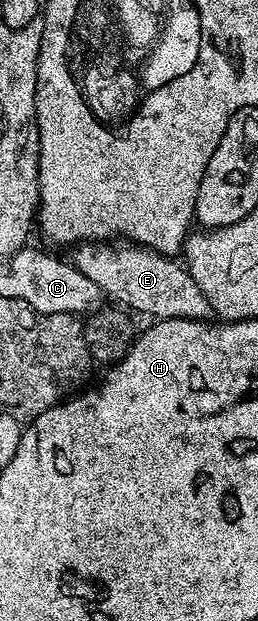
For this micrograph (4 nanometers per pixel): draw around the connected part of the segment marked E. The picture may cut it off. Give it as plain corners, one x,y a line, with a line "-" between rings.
110,243
79,244
73,250
73,253
75,253
74,257
72,257
72,264
84,275
88,275
88,279
92,279
92,283
96,283
107,298
115,297
119,301
115,301
119,306
125,307
130,311
135,309
138,313
147,313
150,319
183,317
193,321
208,321
215,316
215,311
208,299
208,295
204,295
204,291
200,291
196,279
190,274
189,268
185,264
179,263
177,265
174,262
177,260
161,253
155,253
152,249
139,247
134,243
118,244
122,245
110,246

